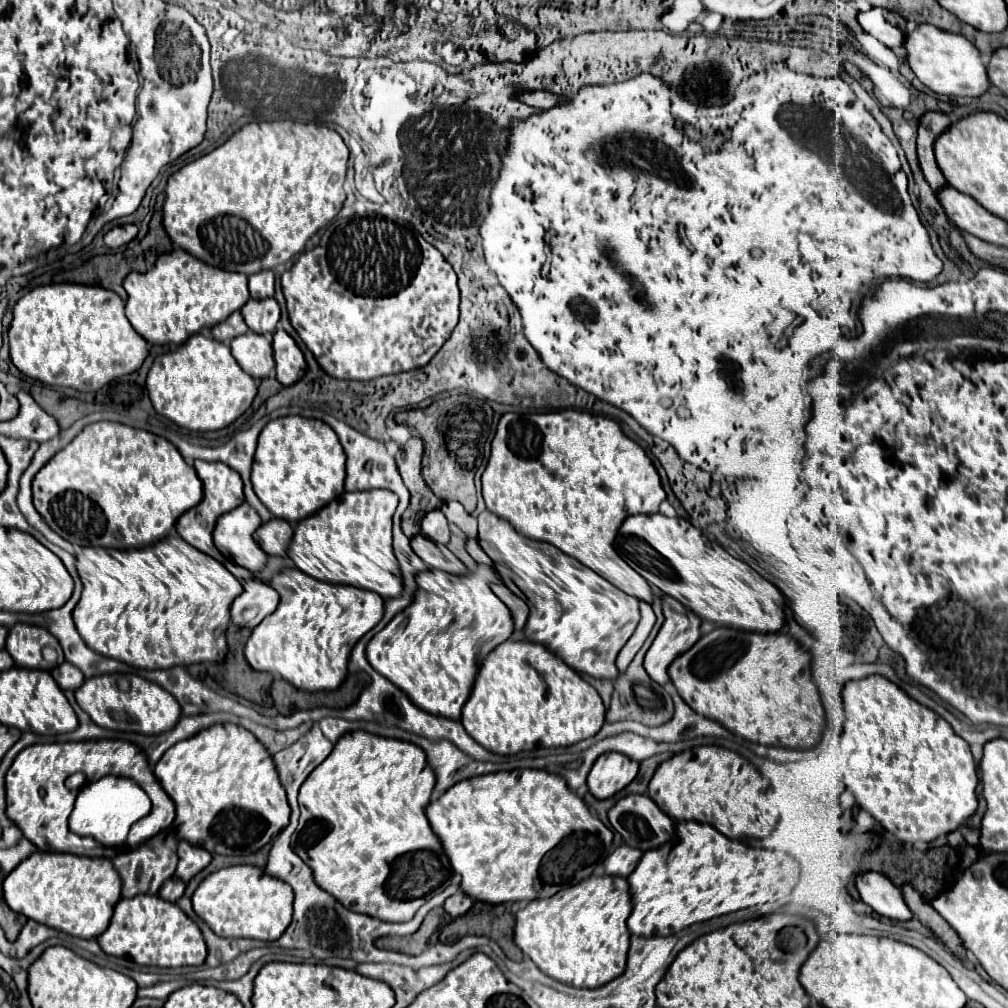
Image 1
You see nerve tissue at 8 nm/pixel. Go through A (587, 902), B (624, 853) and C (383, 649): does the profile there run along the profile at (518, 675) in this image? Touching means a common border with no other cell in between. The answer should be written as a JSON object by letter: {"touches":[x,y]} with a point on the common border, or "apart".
{"A":"apart","B":"apart","C":{"touches":[476,675]}}

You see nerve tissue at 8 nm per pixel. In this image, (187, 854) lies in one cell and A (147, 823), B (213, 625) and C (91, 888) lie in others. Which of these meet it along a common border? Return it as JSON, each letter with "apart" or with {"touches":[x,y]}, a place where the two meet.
{"A":"apart","B":"apart","C":"apart"}

